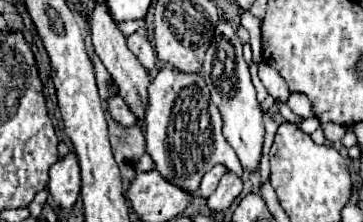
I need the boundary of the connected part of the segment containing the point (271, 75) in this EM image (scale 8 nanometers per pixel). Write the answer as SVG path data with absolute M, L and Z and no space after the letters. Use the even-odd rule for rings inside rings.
M265 63L259 65L259 79L263 81L263 85L271 97L281 99L281 101L285 101L289 97L289 89L287 89L283 77L275 69L271 69L269 65L265 65Z

